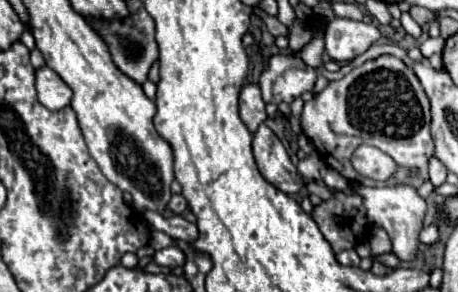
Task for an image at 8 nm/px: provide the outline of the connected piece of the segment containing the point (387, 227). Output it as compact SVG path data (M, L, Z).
M355 186L355 192L363 196L367 208L367 220L371 226L379 226L389 234L391 252L399 258L399 262L413 262L419 250L419 232L423 228L425 216L425 200L419 198L417 190L411 186L391 186L391 188L367 188Z

